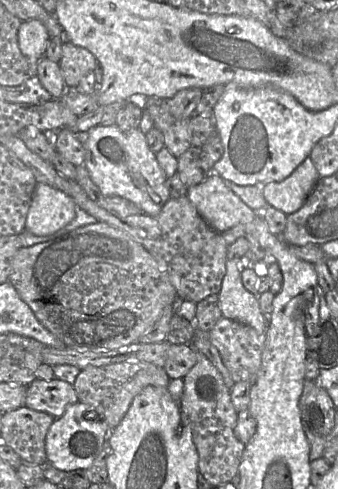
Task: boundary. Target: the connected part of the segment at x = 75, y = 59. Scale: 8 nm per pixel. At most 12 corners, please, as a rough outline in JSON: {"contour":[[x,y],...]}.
{"contour":[[66,40],[58,64],[66,86],[75,88],[98,66],[88,50]]}

